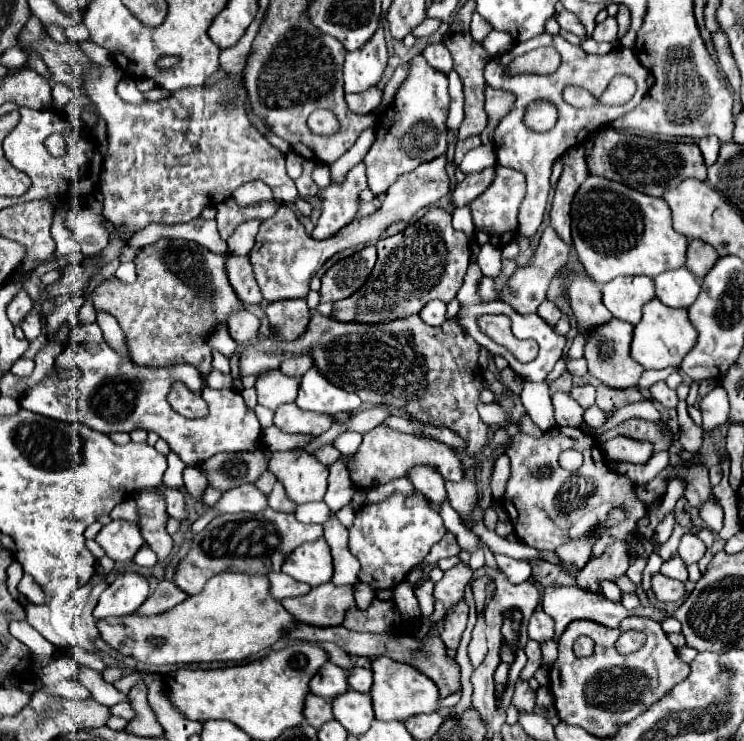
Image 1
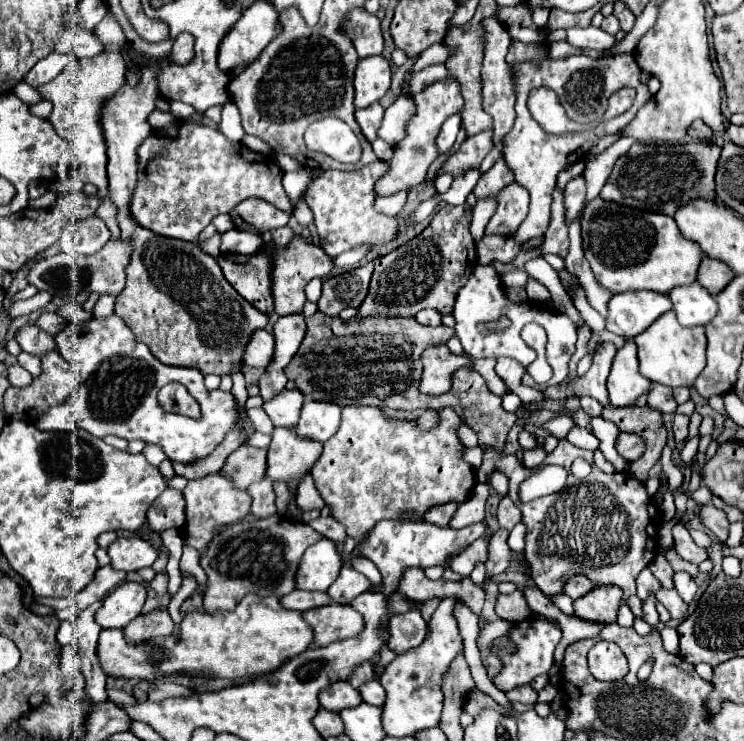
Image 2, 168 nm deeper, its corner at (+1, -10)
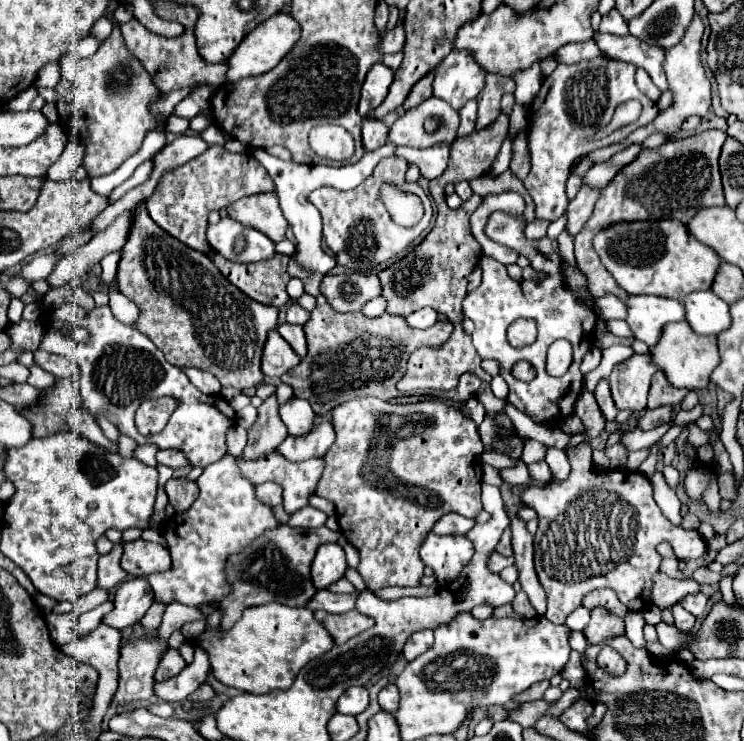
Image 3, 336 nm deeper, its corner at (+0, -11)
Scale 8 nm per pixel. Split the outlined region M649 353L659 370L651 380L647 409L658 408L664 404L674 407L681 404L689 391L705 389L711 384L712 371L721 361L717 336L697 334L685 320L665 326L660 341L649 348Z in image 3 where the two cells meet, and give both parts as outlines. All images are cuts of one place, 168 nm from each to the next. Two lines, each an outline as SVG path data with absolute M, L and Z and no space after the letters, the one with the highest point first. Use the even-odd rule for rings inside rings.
M688 321L670 323L664 327L660 341L649 348L652 361L658 369L666 373L666 379L675 388L688 391L705 389L711 384L711 374L718 367L721 356L717 336L704 336L694 332Z
M659 369L654 373L651 380L651 388L647 398L647 409L658 408L664 404L669 404L672 407L681 404L685 396L688 395L687 388L675 388L666 379L666 373Z

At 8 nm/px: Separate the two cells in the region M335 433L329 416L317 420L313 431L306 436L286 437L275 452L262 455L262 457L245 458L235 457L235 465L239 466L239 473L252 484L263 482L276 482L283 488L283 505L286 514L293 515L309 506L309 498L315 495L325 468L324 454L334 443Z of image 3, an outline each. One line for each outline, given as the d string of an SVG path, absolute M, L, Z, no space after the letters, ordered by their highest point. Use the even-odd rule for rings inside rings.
M329 416L317 420L313 431L306 436L286 437L275 452L283 459L294 463L301 463L310 459L323 458L334 443L335 433Z
M270 452L262 457L245 458L235 457L235 465L239 466L239 473L252 484L263 484L263 482L276 482L283 488L283 505L286 514L293 515L309 506L309 498L315 495L320 483L325 462L323 458L310 459L301 463L294 463L283 459L277 452Z

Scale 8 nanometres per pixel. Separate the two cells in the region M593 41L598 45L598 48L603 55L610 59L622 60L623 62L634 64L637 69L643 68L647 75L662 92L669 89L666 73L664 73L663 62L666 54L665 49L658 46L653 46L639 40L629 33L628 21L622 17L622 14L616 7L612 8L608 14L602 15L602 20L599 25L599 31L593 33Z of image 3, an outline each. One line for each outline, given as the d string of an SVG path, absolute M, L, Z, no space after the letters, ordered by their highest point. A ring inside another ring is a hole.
M614 7L608 14L602 15L599 31L614 35L629 34L628 21L623 18L619 10Z
M595 31L593 41L598 45L603 55L610 59L634 64L637 69L643 68L658 89L662 92L669 89L667 76L663 69L663 62L666 57L664 48L650 45L631 36L630 33L614 35Z

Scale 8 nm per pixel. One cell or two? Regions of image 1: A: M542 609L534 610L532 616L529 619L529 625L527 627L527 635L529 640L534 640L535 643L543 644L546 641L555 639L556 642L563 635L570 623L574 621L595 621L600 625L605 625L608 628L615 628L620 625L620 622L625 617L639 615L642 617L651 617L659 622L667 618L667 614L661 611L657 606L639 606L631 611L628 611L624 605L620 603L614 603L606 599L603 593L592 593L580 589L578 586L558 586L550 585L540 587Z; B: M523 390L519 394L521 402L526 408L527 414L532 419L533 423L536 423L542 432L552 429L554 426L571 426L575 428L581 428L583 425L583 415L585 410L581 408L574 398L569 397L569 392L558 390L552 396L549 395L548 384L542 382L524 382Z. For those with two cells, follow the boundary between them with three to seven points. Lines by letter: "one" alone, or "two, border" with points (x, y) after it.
A: two, border (541, 609), (554, 622), (553, 637)
B: two, border (551, 396), (553, 417), (557, 425)

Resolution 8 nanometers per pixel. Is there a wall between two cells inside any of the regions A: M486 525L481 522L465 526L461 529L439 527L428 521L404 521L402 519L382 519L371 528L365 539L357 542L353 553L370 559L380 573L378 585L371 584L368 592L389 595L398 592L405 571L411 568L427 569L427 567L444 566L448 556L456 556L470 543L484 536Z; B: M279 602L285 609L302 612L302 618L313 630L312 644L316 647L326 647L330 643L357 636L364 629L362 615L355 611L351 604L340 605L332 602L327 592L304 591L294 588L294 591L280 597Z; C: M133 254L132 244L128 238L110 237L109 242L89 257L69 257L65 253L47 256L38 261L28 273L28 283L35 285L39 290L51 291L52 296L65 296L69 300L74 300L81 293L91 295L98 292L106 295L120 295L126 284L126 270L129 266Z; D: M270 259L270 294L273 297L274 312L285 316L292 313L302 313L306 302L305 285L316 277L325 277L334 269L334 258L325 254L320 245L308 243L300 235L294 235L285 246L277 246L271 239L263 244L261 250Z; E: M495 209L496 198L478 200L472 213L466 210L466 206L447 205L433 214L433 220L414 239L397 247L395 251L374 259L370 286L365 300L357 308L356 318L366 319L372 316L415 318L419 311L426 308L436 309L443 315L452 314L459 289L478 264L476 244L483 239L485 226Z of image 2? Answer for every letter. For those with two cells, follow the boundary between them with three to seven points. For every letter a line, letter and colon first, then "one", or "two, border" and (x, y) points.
A: one
B: two, border (331, 601), (329, 604), (309, 608), (302, 612)
C: one
D: one
E: two, border (471, 213), (469, 231), (476, 243)

